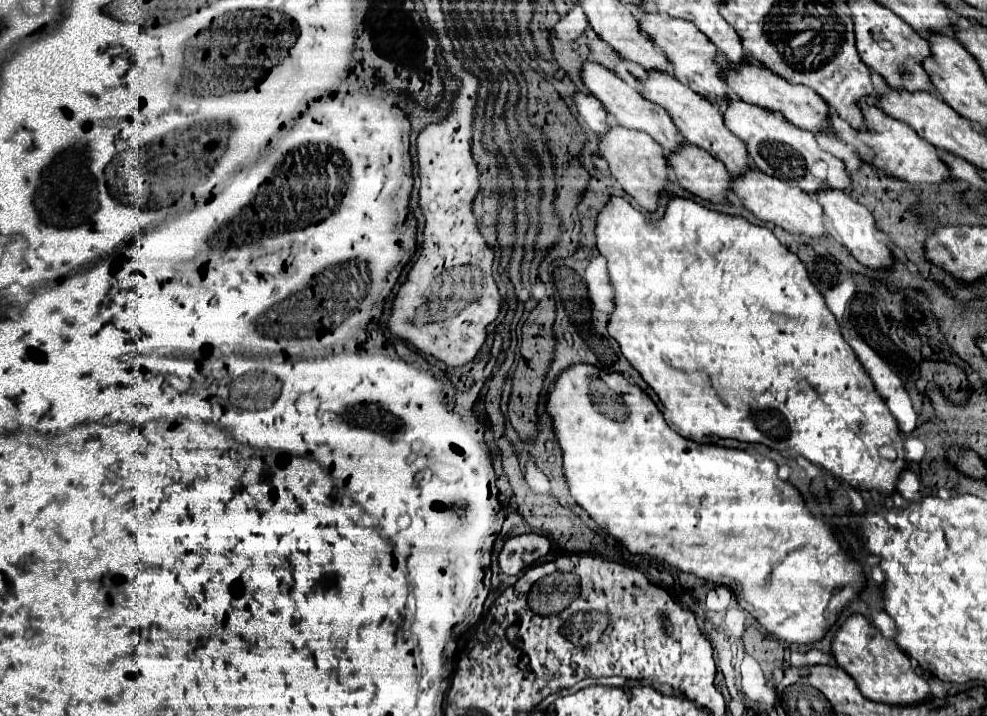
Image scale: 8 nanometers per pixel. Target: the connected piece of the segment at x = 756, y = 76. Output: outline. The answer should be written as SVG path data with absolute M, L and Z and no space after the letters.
M753 63L741 67L741 71L729 71L727 77L725 77L725 81L727 81L729 89L737 97L741 97L745 103L763 107L763 109L773 111L773 113L777 111L789 123L793 123L795 127L811 131L813 135L833 135L833 129L829 127L831 107L813 89L801 87L801 85L791 85L785 79L781 79L779 75L773 75L769 69L757 69Z

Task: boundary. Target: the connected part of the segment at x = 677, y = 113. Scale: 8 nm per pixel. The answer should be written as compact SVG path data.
M651 71L649 73L649 79L647 81L639 81L641 87L643 87L643 95L665 107L675 125L679 127L679 131L683 133L683 137L687 139L689 145L695 145L699 149L705 149L707 153L711 153L713 157L717 157L719 161L725 163L725 167L729 169L729 173L741 177L745 171L751 169L751 163L749 163L749 157L747 157L747 147L745 147L745 141L737 139L727 127L725 127L725 121L723 121L723 111L711 103L711 101L705 101L701 95L697 95L695 91L691 91L689 87L685 87L683 83L679 83L673 75L665 75L665 73L657 73L657 71Z

